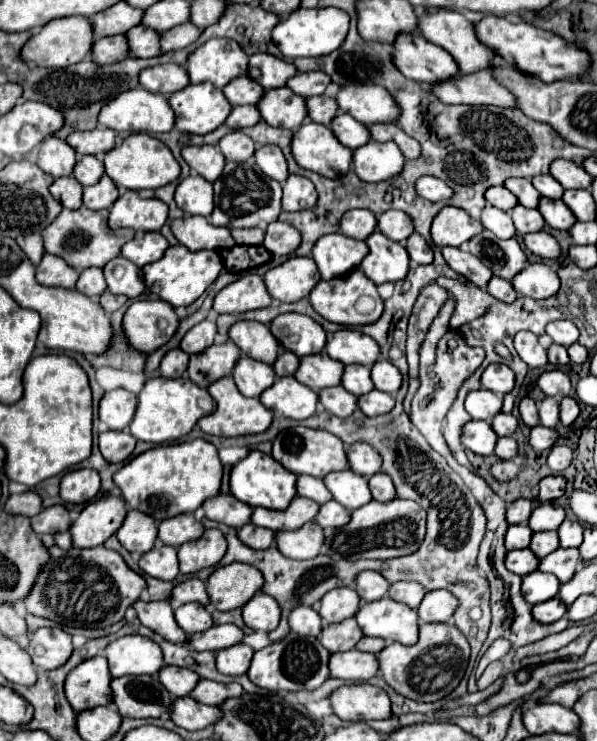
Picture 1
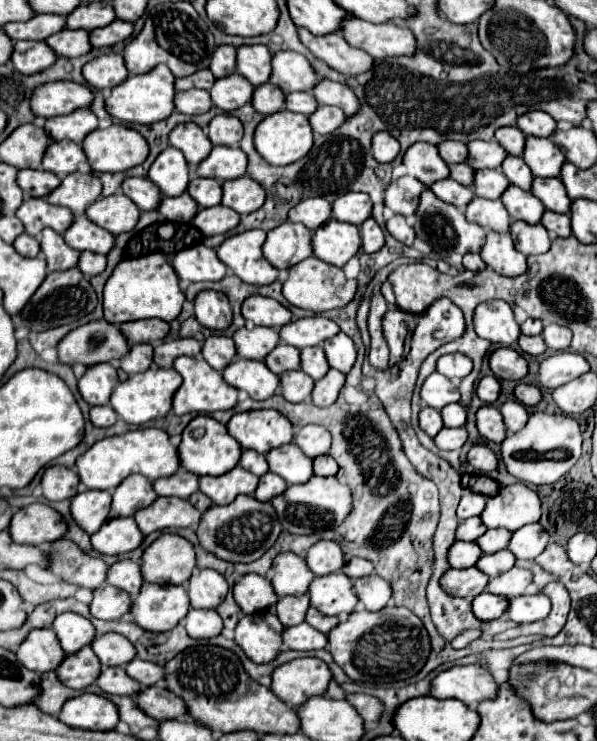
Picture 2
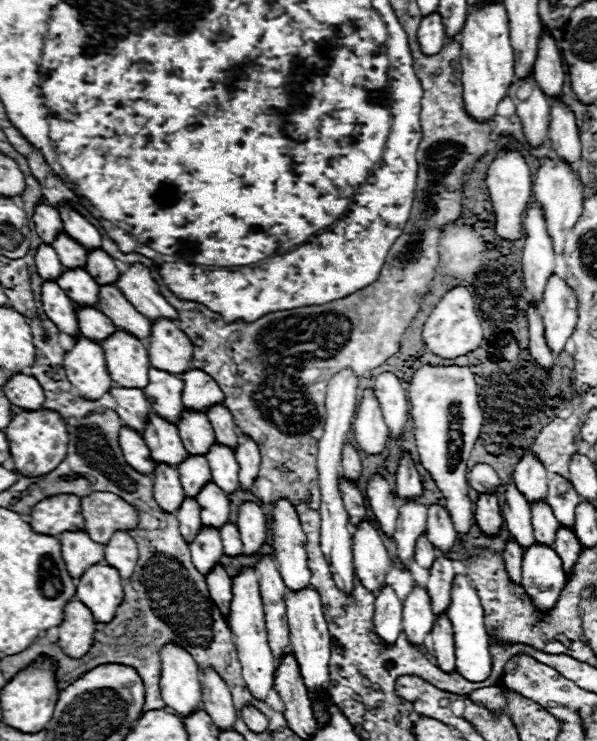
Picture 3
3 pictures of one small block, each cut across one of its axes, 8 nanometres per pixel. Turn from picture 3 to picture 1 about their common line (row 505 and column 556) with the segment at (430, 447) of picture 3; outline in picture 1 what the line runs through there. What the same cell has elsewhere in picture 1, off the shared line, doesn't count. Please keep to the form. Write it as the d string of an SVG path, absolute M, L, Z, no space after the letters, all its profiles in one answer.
M560 444L552 446L552 450L548 454L548 466L552 472L560 474L562 470L566 470L570 466L570 462L572 462L572 448L560 446Z

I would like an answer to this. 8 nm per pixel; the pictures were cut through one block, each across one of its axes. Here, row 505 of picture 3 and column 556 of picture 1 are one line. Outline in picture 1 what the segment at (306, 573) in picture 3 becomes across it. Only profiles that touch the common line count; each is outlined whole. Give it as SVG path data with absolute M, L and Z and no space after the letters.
M528 264L522 272L518 272L518 276L514 276L512 286L520 296L540 300L554 296L560 288L560 280L558 274L552 272L546 264Z

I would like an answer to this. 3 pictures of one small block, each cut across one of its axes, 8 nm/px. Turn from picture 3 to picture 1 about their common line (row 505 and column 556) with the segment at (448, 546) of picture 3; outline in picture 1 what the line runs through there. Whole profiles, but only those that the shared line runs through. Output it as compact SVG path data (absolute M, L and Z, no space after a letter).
M534 426L532 432L530 432L530 438L528 438L528 444L536 450L536 452L542 452L546 448L550 448L558 438L558 432L552 430L552 428L546 428L546 426Z

